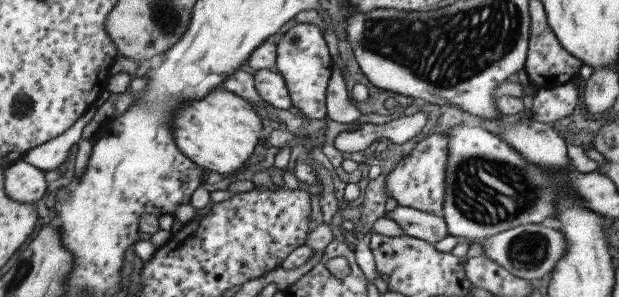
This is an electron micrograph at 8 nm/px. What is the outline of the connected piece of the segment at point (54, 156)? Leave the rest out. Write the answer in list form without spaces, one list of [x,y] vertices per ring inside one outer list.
[[[85,110],[63,134],[28,150],[21,160],[24,160],[27,164],[30,164],[42,173],[55,170],[55,168],[60,169],[61,164],[67,160],[71,148],[81,140],[81,130],[89,122],[91,111]]]

